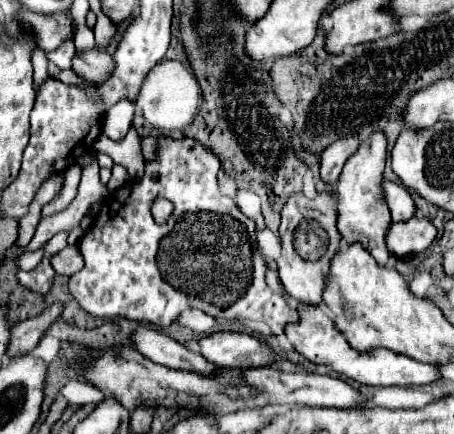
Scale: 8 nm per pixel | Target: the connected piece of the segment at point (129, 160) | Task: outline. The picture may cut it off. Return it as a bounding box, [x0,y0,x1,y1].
[93,127,145,179]

